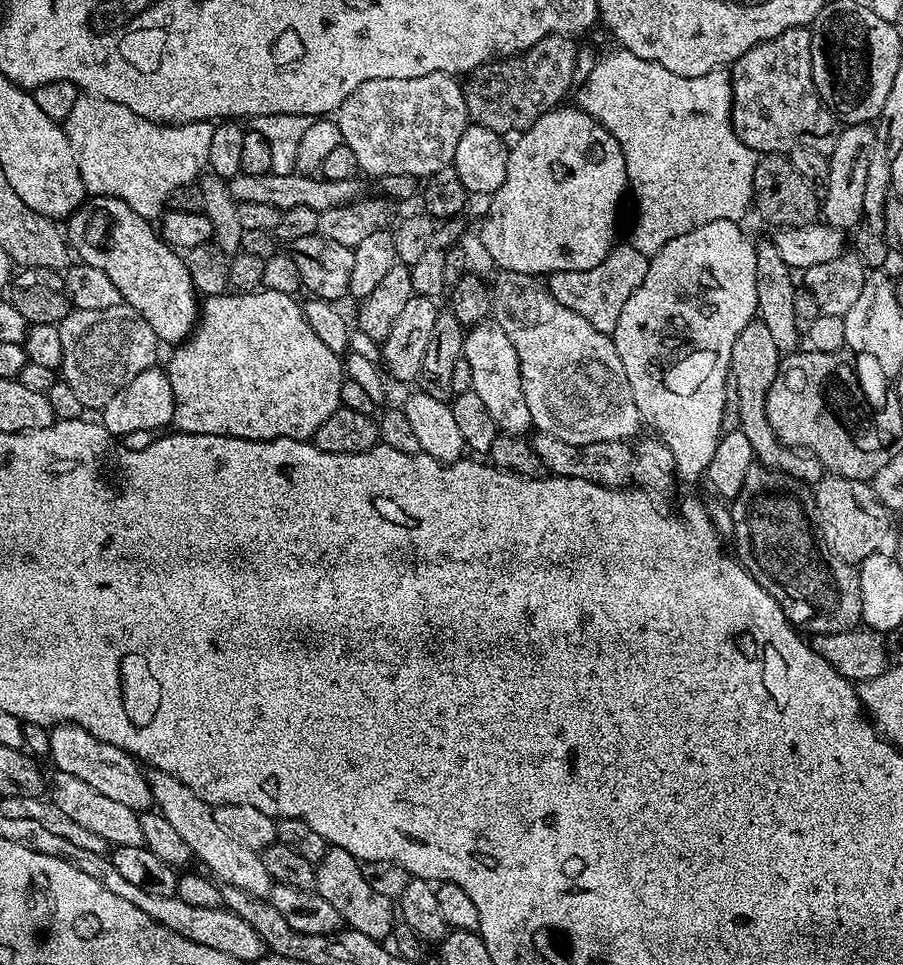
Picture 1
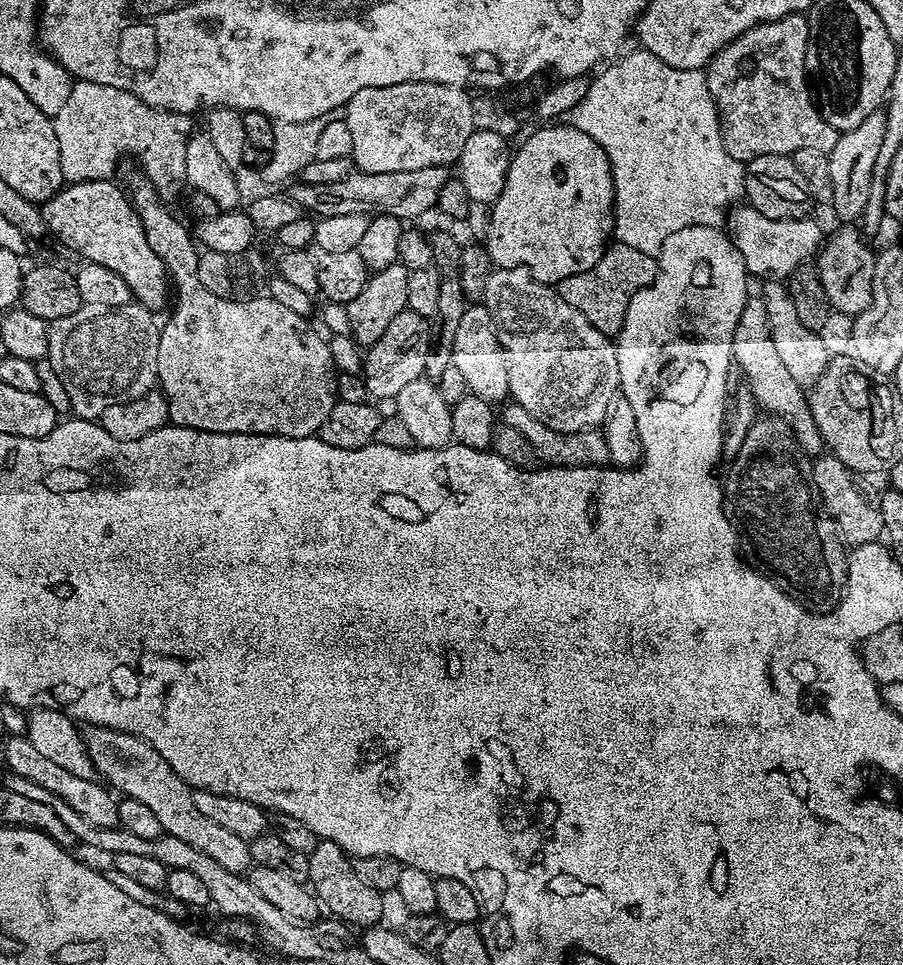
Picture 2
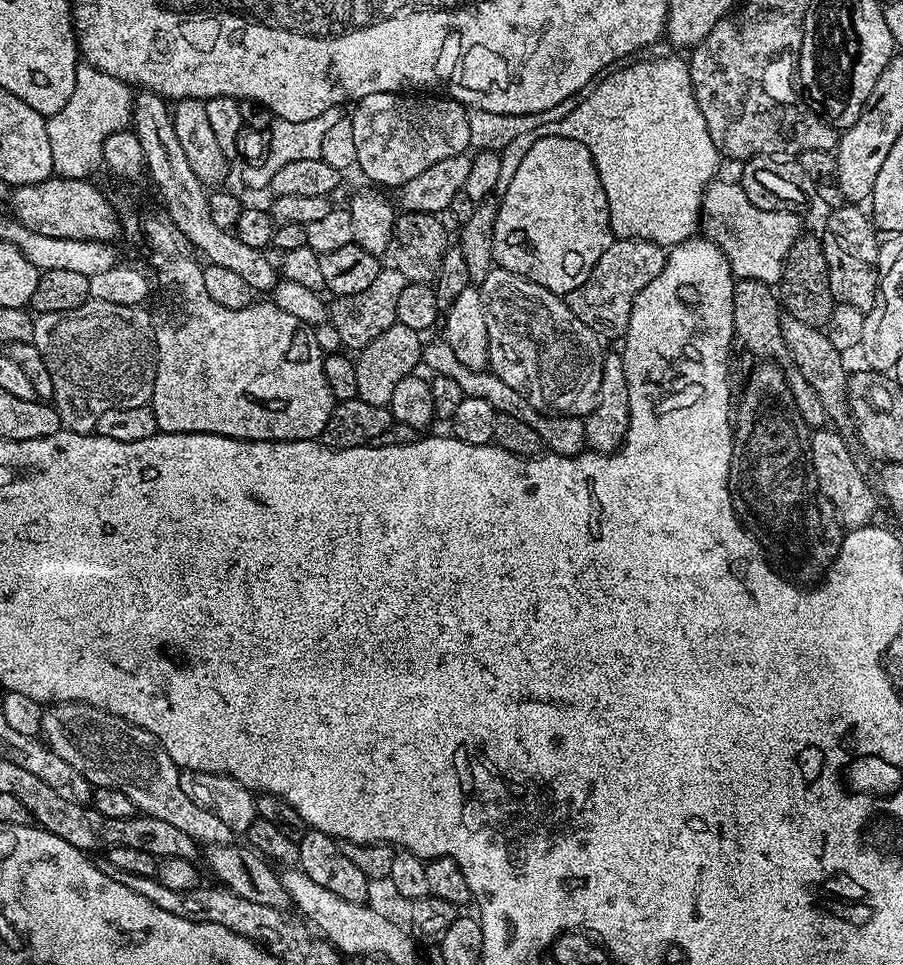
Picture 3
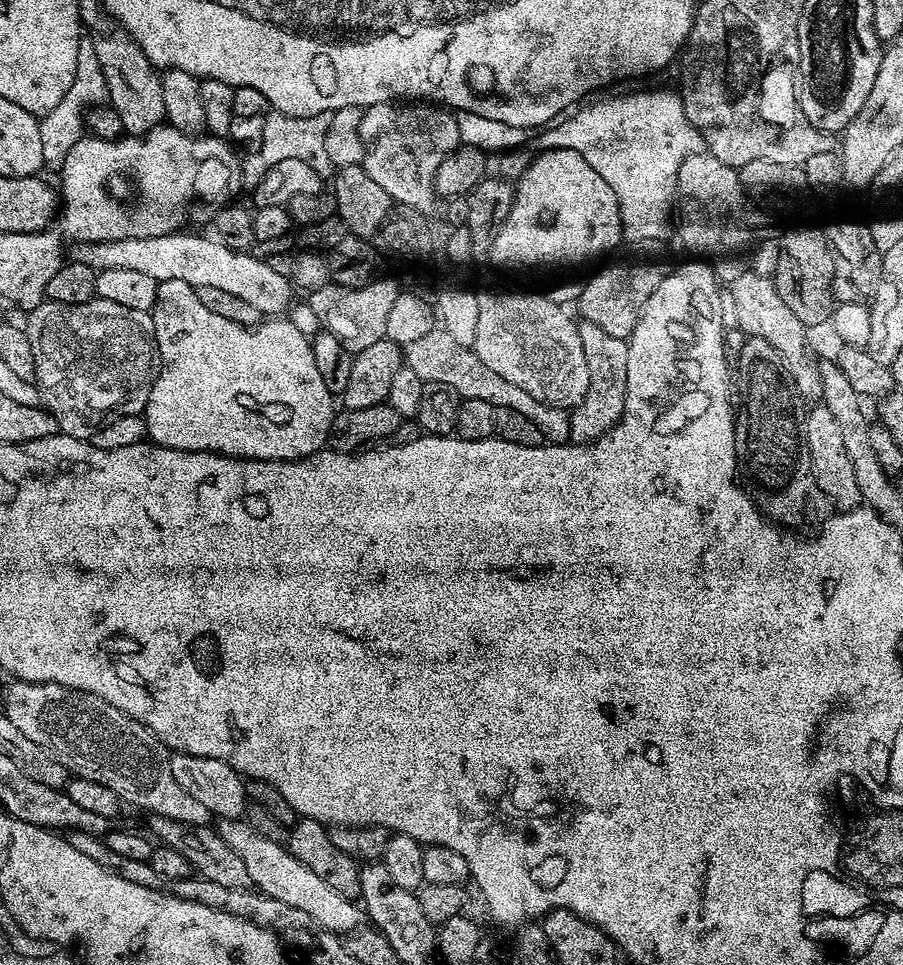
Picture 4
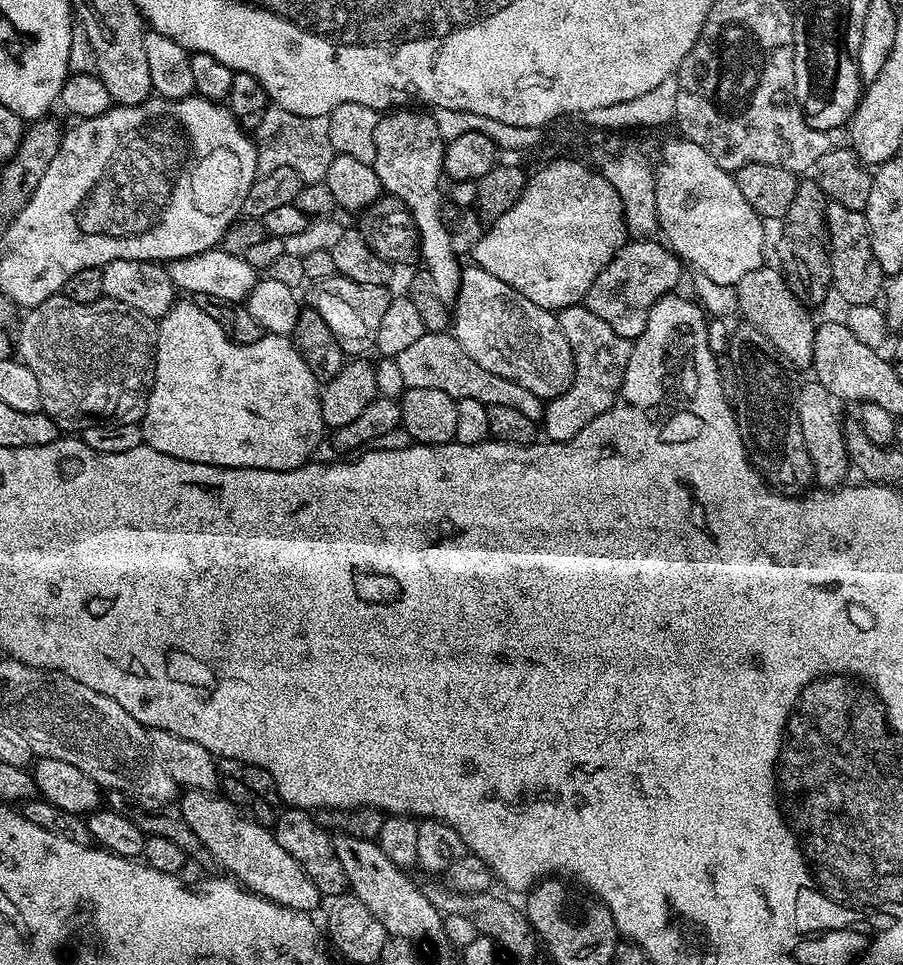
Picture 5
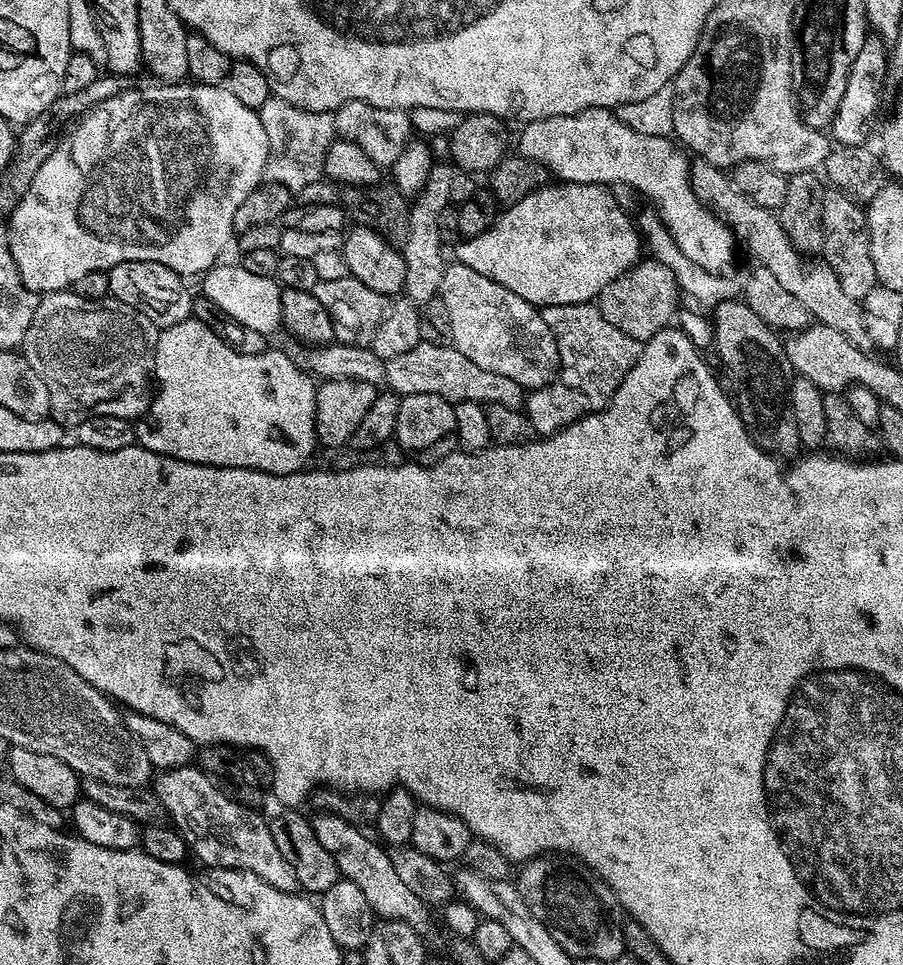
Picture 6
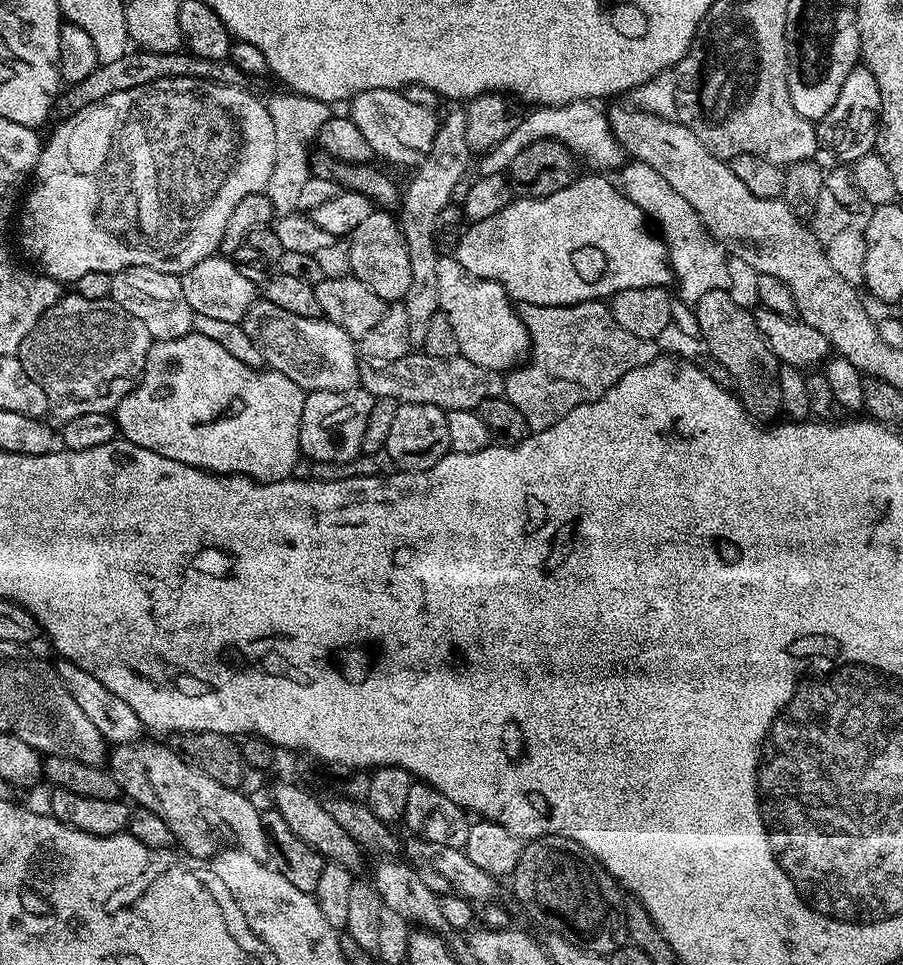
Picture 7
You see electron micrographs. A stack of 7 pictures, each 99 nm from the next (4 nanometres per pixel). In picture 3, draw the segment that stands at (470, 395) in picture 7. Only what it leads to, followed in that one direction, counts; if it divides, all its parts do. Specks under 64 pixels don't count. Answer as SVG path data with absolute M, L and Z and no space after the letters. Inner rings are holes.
M436 338L429 344L427 341L423 345L422 364L425 369L429 368L429 373L454 378L454 382L458 382L458 386L462 386L465 396L483 398L485 402L490 402L490 406L494 406L496 413L514 414L514 418L522 418L522 422L527 422L533 430L538 430L538 438L542 438L545 449L551 455L578 456L585 451L584 421L581 417L546 416L543 412L536 412L534 406L530 406L530 402L526 402L526 398L522 398L522 394L518 394L518 390L506 386L506 382L502 382L502 378L498 378L491 370L467 368L462 362L458 362L458 358L454 358L454 350L450 350L450 346L444 339Z

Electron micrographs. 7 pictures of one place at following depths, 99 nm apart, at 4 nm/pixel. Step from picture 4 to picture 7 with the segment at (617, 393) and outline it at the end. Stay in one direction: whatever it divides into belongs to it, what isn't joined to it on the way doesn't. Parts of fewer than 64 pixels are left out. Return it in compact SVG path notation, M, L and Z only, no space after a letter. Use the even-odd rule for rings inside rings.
M587 300L566 306L520 304L518 311L520 321L528 331L530 355L504 376L504 396L518 406L532 432L553 428L559 420L566 418L566 414L570 414L570 410L574 410L574 406L592 404L602 399L630 370L639 364L653 364L662 352L657 341L638 338L638 334L622 330L622 326L614 322L612 309L604 300Z

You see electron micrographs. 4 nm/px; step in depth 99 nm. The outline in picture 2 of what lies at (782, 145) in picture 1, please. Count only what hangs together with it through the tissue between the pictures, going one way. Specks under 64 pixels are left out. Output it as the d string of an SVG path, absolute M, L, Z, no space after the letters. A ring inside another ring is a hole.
M792 12L788 16L746 30L706 65L708 89L714 98L722 142L730 158L747 162L756 156L791 156L794 150L818 150L827 153L834 150L840 133L822 118L812 100L804 70L807 45L807 15Z

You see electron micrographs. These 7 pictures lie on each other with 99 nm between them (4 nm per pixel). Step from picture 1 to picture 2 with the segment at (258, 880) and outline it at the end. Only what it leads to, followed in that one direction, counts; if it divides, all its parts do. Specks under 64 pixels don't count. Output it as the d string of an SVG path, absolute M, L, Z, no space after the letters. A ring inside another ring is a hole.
M95 726L85 727L82 735L88 756L97 773L117 793L138 798L138 802L143 802L157 816L158 822L162 822L167 835L182 838L182 842L194 846L194 850L210 854L210 858L226 866L226 870L241 874L249 871L252 864L252 855L248 849L249 841L238 838L238 834L230 834L230 830L222 830L218 822L210 822L206 814L199 812L198 806L194 806L193 789L189 788L182 778L178 778L178 774L174 774L170 762L166 762L166 758L162 758L162 754L154 750L149 740L113 728Z

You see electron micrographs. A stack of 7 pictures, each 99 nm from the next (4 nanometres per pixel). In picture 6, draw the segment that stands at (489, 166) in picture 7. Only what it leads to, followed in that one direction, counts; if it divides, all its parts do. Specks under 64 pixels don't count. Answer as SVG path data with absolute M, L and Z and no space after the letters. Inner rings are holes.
M587 108L569 116L530 120L521 128L519 155L538 162L557 181L566 184L631 184L639 195L641 192L656 203L668 227L667 235L694 266L717 274L729 271L738 249L736 235L727 221L694 194L689 153L675 139L634 130L620 121L611 108Z

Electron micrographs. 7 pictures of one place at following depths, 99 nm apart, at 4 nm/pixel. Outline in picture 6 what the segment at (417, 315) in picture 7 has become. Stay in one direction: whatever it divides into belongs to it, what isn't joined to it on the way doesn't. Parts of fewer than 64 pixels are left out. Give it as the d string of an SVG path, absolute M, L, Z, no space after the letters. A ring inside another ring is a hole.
M433 163L426 186L415 197L414 203L408 210L408 232L402 241L402 251L406 262L406 282L403 295L417 306L423 306L437 299L442 282L442 274L446 257L444 257L445 245L440 239L440 227L442 219L440 212L448 208L452 200L452 179L458 176L457 169L451 163Z

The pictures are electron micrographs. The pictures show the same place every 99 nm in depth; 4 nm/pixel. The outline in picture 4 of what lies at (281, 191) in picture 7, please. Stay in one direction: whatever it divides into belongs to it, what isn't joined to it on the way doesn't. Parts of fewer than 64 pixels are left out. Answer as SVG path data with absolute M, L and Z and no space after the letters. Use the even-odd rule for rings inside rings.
M272 110L263 117L260 126L260 145L248 157L245 155L242 160L242 184L245 189L256 188L258 182L262 182L266 170L270 170L270 166L275 166L286 158L299 158L301 162L308 163L312 169L318 170L318 174L325 178L333 175L334 166L330 162L330 157L326 155L326 130L330 126L329 113L287 116Z

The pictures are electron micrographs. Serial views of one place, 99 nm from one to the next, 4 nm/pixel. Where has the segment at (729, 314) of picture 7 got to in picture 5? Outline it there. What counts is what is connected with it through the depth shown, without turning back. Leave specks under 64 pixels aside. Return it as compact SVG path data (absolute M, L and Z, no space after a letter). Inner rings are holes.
M747 322L741 325L733 327L726 359L732 363L730 371L738 378L734 411L748 460L769 488L785 496L803 494L813 487L814 477L806 442L802 442L802 426L798 426L798 388L795 383L792 385L793 369L762 330Z

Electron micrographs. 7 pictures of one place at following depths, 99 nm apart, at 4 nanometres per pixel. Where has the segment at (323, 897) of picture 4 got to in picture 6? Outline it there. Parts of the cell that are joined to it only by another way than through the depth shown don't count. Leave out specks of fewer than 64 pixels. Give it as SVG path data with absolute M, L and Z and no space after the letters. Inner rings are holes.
M199 767L169 768L161 771L155 777L154 791L172 827L178 829L187 842L189 853L193 857L197 856L202 863L209 864L212 868L249 872L283 892L295 892L300 888L290 862L286 862L286 858L282 858L281 852L278 851L269 821L263 820L259 811L245 808L244 805L231 800L222 790L218 790L218 786L214 786L214 782L210 782L210 778L206 778L206 774L202 774Z

